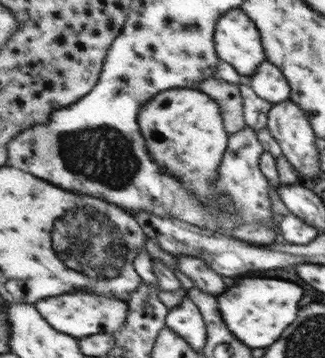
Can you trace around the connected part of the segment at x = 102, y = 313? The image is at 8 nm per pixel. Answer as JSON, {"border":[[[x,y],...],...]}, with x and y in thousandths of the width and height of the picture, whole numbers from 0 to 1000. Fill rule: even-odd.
{"border":[[[231,818],[231,824],[194,824],[194,830],[157,830],[114,846],[120,863],[132,863],[132,885],[169,908],[188,930],[218,930],[218,941],[240,955],[262,941],[295,933],[354,933],[397,883],[397,855],[388,844],[348,830],[311,824],[274,824],[274,818]]]}

